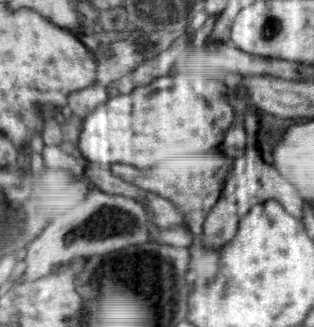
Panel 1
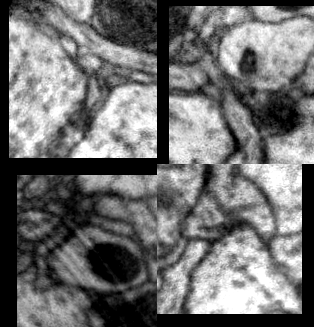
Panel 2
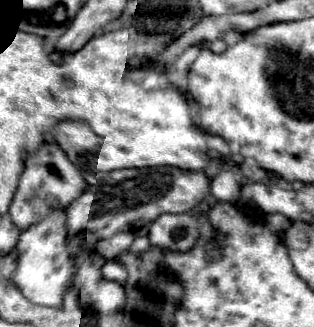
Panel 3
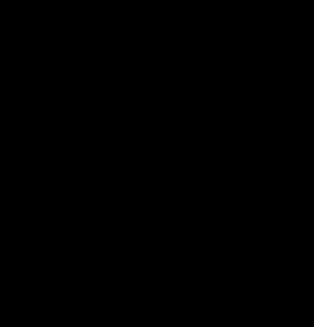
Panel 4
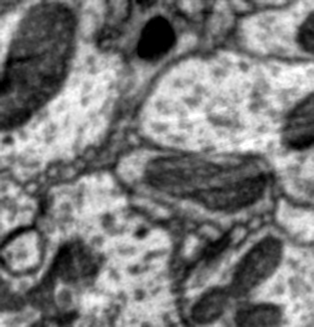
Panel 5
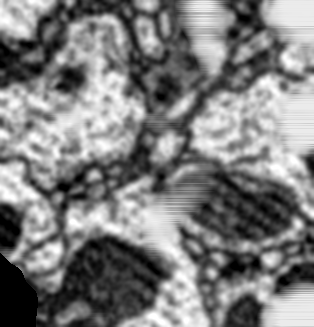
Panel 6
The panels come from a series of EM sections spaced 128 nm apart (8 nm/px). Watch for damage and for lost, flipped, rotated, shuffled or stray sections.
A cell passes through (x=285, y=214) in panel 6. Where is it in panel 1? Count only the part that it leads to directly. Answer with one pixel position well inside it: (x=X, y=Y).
(x=196, y=185)

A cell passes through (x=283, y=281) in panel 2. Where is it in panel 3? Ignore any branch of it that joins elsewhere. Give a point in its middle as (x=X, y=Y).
(x=39, y=269)

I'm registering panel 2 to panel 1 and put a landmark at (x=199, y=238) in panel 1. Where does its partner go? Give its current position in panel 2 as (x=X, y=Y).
(x=162, y=243)

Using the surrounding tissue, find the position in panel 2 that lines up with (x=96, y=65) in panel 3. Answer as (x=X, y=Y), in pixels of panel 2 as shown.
(x=214, y=120)

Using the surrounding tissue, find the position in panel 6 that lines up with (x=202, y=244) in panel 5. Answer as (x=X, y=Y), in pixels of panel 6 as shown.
(x=225, y=269)

